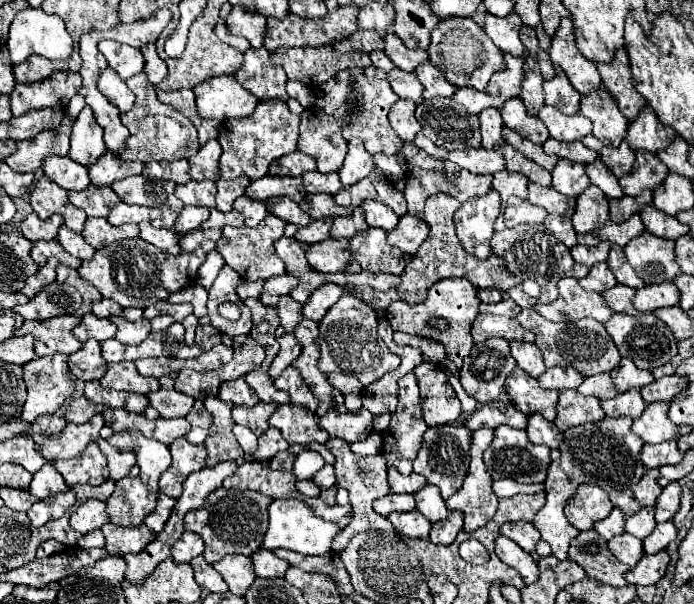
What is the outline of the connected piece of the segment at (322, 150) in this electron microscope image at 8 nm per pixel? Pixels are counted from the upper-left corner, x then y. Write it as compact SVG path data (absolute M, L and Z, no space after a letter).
M312 106L302 112L298 150L312 156L318 172L338 172L346 156L346 140L342 138L342 124L338 118Z

